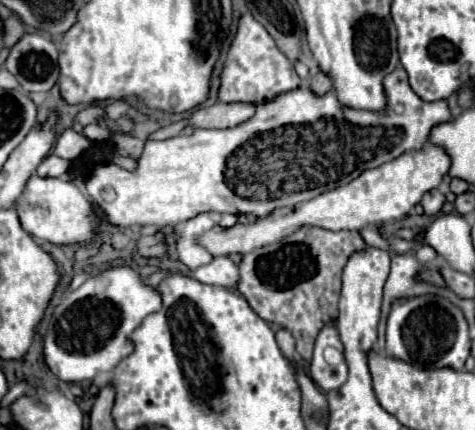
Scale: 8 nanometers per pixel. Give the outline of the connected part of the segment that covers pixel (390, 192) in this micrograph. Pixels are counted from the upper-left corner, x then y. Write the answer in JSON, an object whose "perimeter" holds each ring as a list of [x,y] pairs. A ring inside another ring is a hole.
{"perimeter":[[[425,146],[421,150],[405,152],[399,158],[381,164],[379,168],[371,168],[363,172],[359,178],[351,180],[345,186],[333,188],[331,192],[323,192],[315,196],[313,200],[307,200],[291,210],[277,210],[273,214],[267,214],[255,222],[249,224],[235,224],[233,228],[221,228],[213,226],[209,232],[201,236],[201,244],[213,254],[247,254],[255,248],[273,244],[283,240],[283,236],[289,236],[301,226],[317,226],[325,230],[359,230],[371,224],[391,222],[403,218],[413,206],[421,200],[421,196],[433,188],[437,188],[443,182],[443,176],[451,168],[451,158],[447,152],[439,146]]]}

